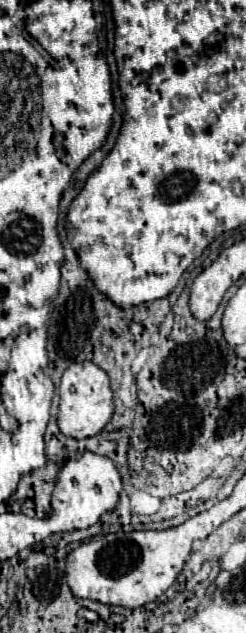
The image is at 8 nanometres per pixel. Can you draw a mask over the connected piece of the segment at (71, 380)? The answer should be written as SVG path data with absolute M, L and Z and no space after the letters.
M91 361L71 363L65 369L59 385L59 397L61 397L61 403L59 403L57 425L63 435L73 439L87 439L103 431L103 427L109 423L115 409L109 375Z

